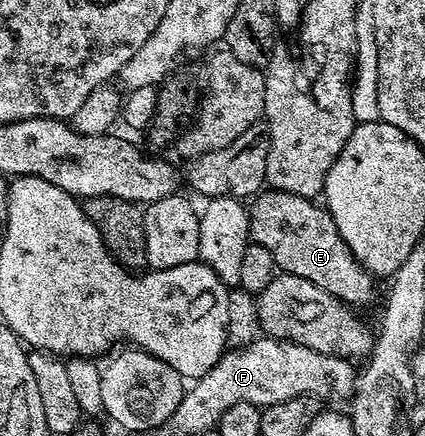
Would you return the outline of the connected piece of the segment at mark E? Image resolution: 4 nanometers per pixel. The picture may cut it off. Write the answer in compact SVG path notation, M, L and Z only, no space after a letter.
M266 189L248 203L249 237L271 252L278 271L311 281L350 308L365 306L373 298L374 275L347 248L328 209L317 204L298 194Z

